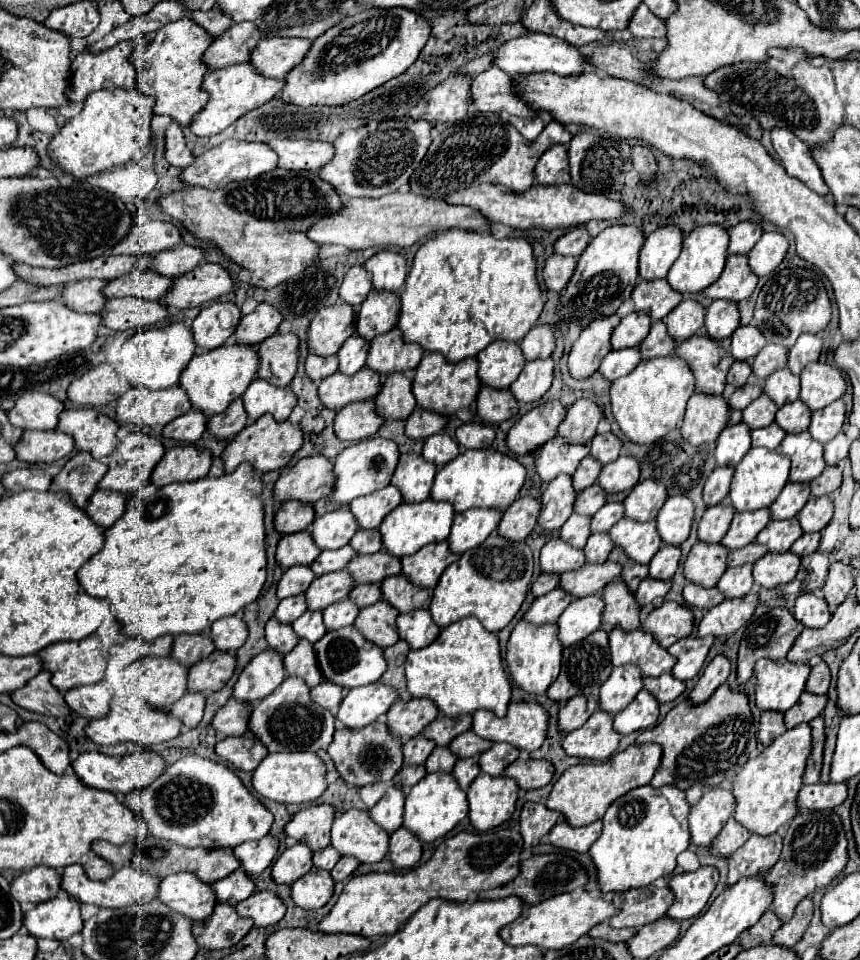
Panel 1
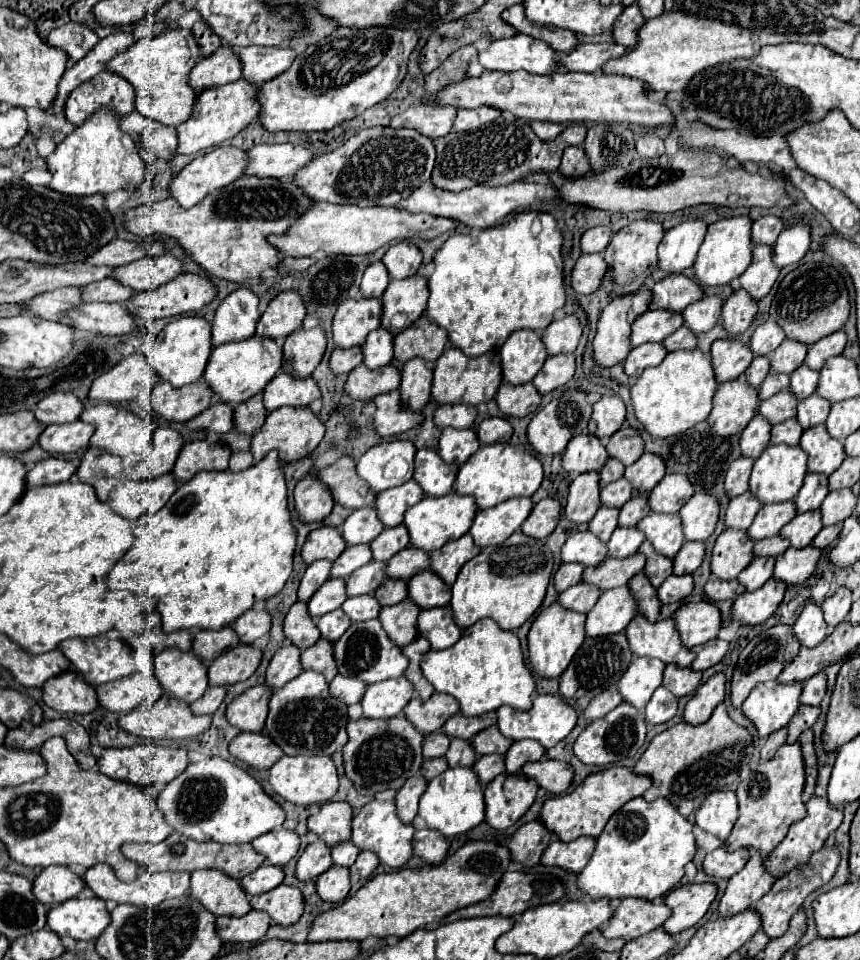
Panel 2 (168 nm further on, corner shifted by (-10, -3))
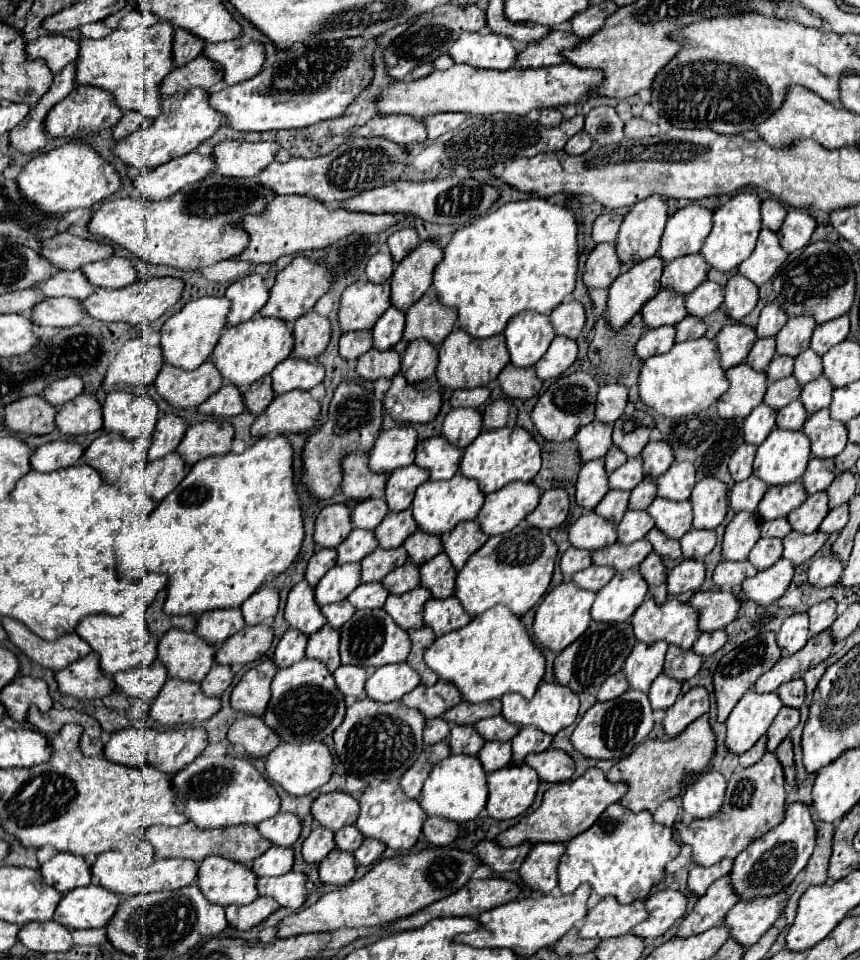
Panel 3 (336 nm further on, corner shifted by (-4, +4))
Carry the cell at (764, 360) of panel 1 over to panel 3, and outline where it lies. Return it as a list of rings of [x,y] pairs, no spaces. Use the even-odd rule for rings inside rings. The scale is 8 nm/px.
[[[809,315],[791,317],[785,327],[777,333],[777,353],[797,357],[801,351],[805,351],[811,343],[811,335],[817,323]]]

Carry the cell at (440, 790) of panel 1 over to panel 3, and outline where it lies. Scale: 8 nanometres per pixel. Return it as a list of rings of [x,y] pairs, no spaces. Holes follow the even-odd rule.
[[[449,755],[439,761],[423,785],[419,803],[429,817],[437,815],[457,823],[475,819],[487,803],[487,773],[483,771],[481,761],[471,755]]]

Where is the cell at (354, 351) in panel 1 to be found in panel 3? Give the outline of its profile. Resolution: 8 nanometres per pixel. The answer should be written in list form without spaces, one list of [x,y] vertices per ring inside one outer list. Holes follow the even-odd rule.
[[[395,307],[387,309],[373,327],[373,347],[381,351],[393,349],[403,339],[403,329],[405,329],[405,313]]]

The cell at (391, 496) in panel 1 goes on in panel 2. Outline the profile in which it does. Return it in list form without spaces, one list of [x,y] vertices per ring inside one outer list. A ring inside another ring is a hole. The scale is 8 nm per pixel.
[[[413,480],[395,486],[391,490],[383,490],[375,498],[375,510],[379,520],[389,526],[399,526],[403,522],[403,512],[417,504],[423,498],[423,490]]]

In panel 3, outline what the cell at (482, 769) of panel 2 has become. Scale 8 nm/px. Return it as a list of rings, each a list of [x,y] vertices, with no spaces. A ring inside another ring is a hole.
[[[487,741],[485,747],[479,751],[477,755],[483,763],[483,769],[487,773],[497,771],[501,767],[507,767],[513,761],[513,749],[511,749],[511,741]]]

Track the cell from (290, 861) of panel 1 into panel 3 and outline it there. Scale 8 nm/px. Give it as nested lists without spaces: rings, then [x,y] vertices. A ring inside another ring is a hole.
[[[317,827],[311,831],[311,835],[303,841],[303,859],[307,863],[319,863],[323,857],[327,857],[335,849],[335,833],[327,827]]]

